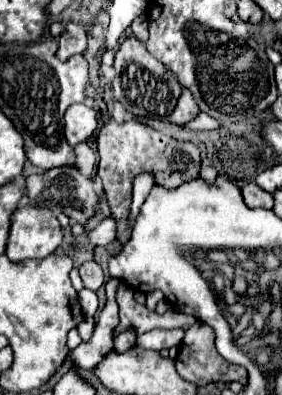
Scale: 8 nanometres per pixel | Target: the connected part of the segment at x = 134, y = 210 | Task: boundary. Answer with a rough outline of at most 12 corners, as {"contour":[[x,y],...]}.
{"contour":[[152,173],[134,179],[134,201],[128,227],[132,229],[146,193],[154,187]]}

